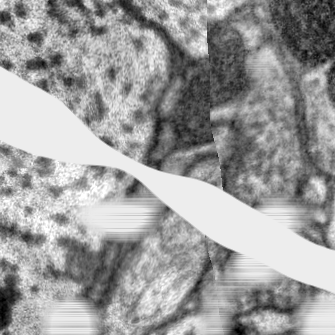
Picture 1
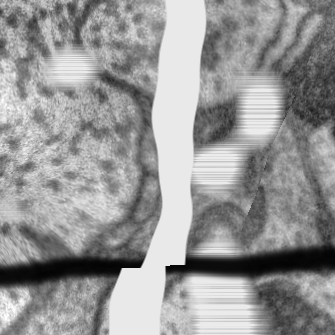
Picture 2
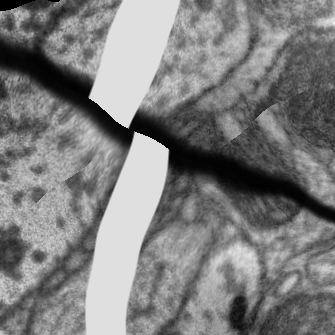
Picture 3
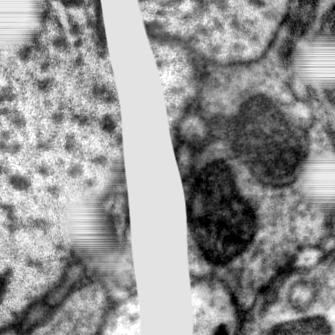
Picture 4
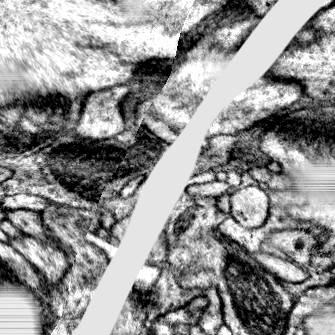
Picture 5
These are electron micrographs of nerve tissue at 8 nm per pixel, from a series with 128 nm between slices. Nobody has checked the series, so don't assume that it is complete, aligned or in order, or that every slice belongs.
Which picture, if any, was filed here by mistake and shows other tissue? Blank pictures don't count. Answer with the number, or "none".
5

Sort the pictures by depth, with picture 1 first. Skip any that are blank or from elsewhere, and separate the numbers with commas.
1, 2, 3, 4

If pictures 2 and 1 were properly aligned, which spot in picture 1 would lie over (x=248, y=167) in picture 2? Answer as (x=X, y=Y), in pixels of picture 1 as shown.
(x=242, y=84)

